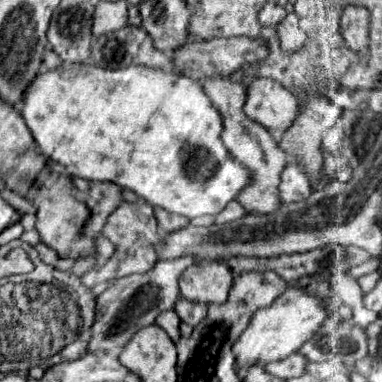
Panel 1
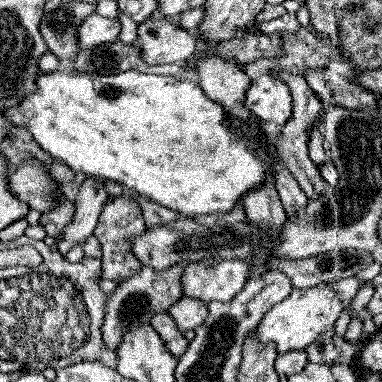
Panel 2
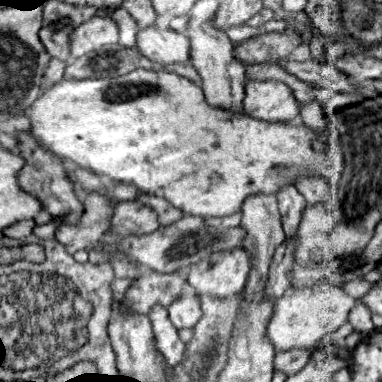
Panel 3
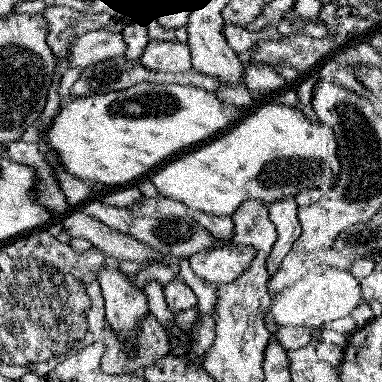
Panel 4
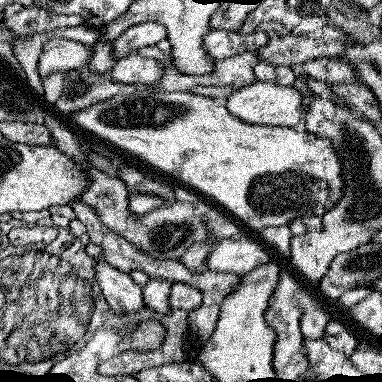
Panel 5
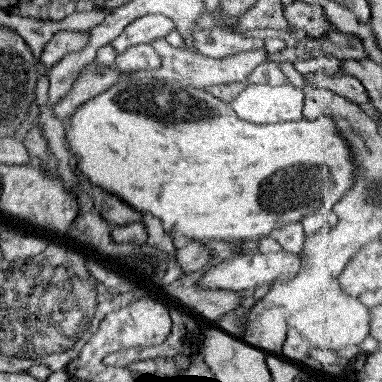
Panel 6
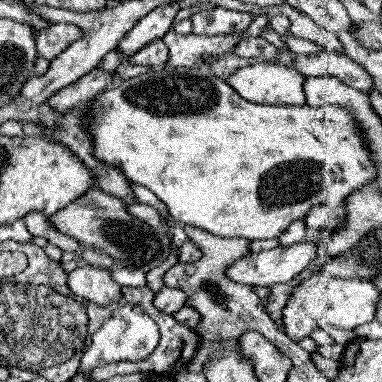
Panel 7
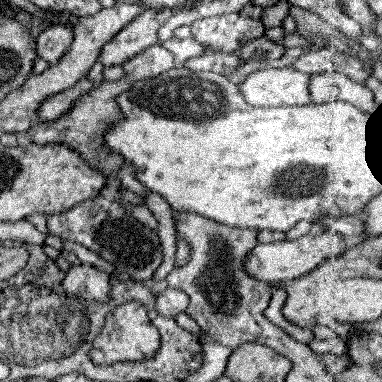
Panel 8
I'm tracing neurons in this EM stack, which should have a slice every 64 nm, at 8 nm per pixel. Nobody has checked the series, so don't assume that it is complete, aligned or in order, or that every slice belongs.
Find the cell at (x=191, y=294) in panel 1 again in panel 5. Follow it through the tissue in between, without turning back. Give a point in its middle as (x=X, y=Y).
(x=243, y=254)

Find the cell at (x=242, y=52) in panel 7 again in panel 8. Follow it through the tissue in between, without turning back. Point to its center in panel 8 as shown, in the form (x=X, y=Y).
(x=263, y=49)

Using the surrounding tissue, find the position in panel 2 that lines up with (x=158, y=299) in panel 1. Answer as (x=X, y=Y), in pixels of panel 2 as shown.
(x=154, y=306)

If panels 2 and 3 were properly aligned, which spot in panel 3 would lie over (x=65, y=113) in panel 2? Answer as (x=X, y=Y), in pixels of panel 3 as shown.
(x=70, y=116)

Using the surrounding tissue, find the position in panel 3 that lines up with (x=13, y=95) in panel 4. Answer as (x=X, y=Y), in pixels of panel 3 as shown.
(x=6, y=83)

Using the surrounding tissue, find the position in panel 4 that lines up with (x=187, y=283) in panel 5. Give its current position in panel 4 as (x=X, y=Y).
(x=177, y=279)

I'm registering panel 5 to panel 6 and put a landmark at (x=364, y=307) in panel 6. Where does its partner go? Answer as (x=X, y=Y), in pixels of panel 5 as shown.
(x=352, y=305)

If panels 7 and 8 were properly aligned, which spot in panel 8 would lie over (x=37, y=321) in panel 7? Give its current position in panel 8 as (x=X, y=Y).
(x=33, y=319)

